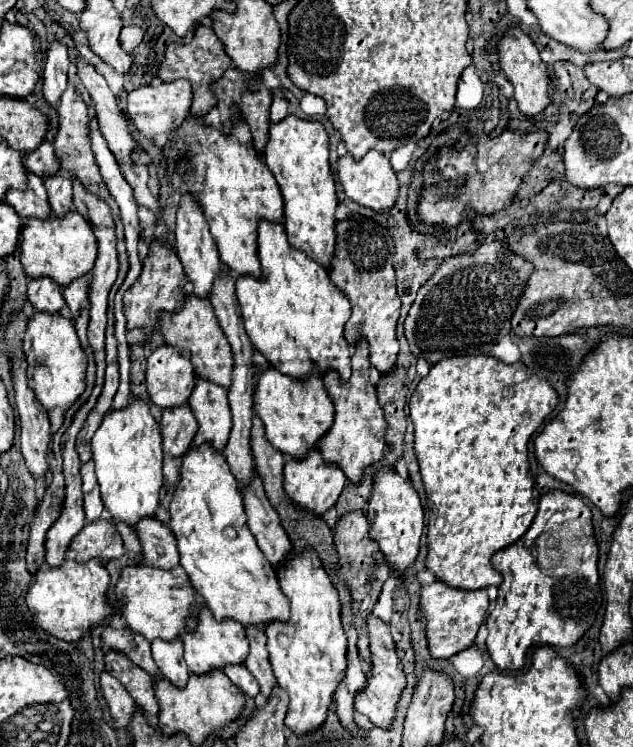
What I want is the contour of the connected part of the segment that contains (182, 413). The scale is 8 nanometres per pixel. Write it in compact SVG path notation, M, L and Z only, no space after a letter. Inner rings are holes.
M182 405L182 407L162 411L160 431L162 431L162 439L164 439L162 441L164 453L168 453L172 457L180 457L190 447L196 431L198 431L198 423L196 423L190 407Z

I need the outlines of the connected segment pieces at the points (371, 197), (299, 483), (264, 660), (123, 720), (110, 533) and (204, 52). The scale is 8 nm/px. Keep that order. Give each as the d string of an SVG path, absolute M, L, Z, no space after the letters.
M368 151L360 161L354 161L350 153L346 153L344 157L338 159L336 163L336 169L338 169L338 181L344 189L344 193L364 205L364 207L370 207L374 211L390 211L394 207L394 201L398 197L398 179L396 179L396 173L390 165L390 161L380 153L380 151Z
M316 447L310 449L308 455L304 455L302 459L290 457L284 465L284 491L288 493L290 501L302 509L314 511L316 515L322 515L328 507L336 503L344 485L346 485L346 475L340 471L336 463L326 463Z
M246 627L246 635L250 641L250 653L246 657L246 669L254 675L254 679L260 685L260 693L268 699L270 689L276 685L272 667L268 663L268 651L266 651L266 635L262 627Z
M108 671L100 673L100 687L102 687L102 695L110 707L110 713L116 719L116 727L120 731L124 731L134 713L134 707L136 707L134 699L122 687L122 683L118 683L118 679L108 675Z
M98 519L94 523L86 523L82 531L72 539L70 549L76 553L76 559L116 559L124 555L120 533L116 531L112 519Z
M198 25L196 33L190 43L168 43L164 51L164 61L160 63L158 77L162 81L174 81L174 79L188 79L192 83L192 113L194 115L206 115L214 105L216 97L210 91L210 83L224 75L224 71L230 67L230 57L224 51L224 45L216 37L216 33L210 27Z

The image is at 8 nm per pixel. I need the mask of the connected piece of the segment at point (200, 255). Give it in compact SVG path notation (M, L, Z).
M184 195L180 201L180 209L178 209L178 217L176 217L176 253L184 265L184 273L186 277L192 281L194 285L194 293L200 299L210 299L210 291L214 287L214 281L222 275L222 273L232 273L230 267L226 267L218 255L216 243L208 231L208 223L204 219L204 213L200 209L198 203L194 203L194 199L190 199L190 195Z

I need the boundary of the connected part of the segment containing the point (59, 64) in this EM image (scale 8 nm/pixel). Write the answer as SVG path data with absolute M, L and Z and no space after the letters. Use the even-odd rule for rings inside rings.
M60 41L50 43L46 51L46 65L44 65L44 75L42 75L44 99L50 107L56 107L60 103L62 91L66 91L68 87L68 77L66 77L68 65L70 65L70 59L66 53L66 45Z

